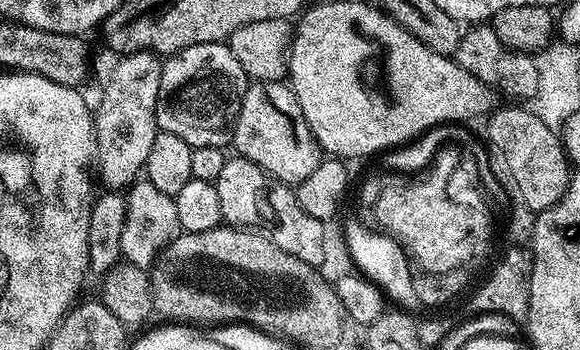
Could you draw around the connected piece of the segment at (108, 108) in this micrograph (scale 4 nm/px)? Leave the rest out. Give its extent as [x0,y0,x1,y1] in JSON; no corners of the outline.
[93,50,162,187]

